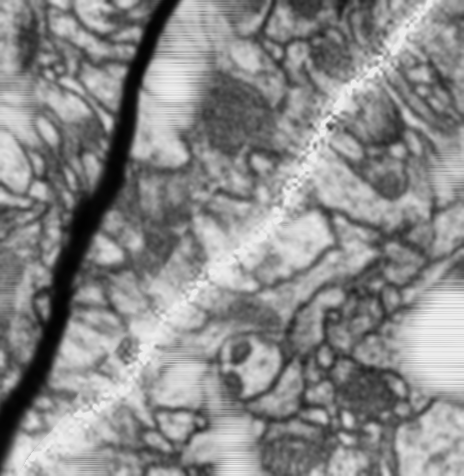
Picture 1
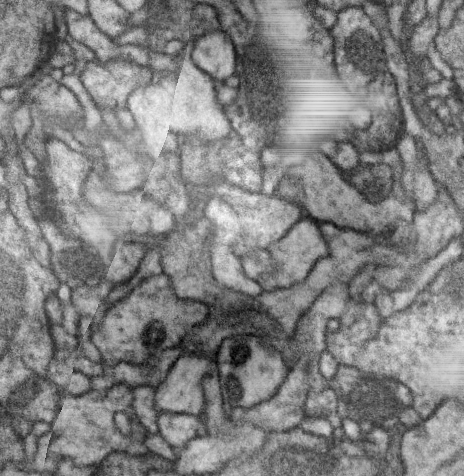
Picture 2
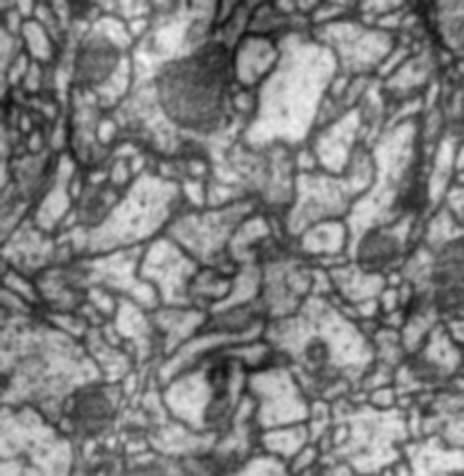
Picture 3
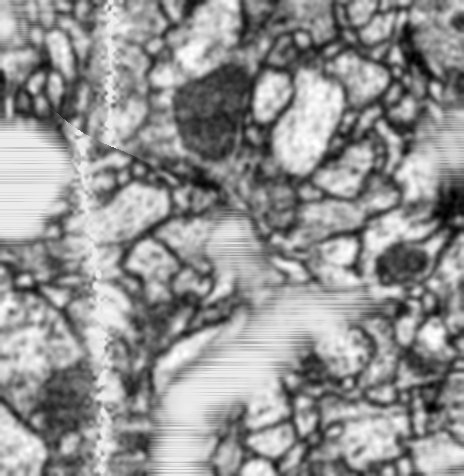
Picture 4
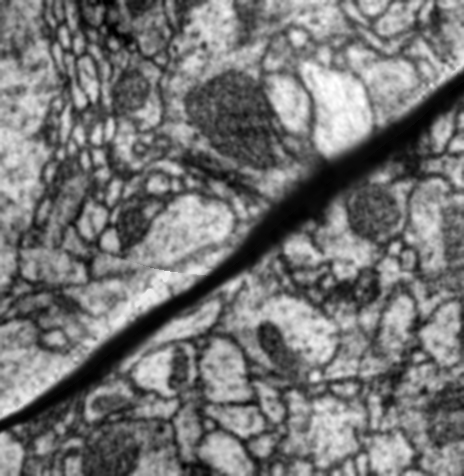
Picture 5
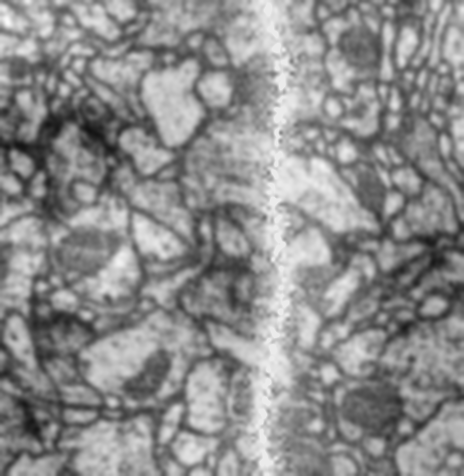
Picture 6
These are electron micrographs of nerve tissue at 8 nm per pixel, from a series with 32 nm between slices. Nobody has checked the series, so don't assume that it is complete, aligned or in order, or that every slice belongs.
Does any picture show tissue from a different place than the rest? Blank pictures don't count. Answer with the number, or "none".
none

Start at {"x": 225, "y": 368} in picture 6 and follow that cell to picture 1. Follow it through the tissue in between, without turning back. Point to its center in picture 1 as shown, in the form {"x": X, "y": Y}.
{"x": 180, "y": 391}

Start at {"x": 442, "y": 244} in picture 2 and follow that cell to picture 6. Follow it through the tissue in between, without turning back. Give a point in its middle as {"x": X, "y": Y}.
{"x": 436, "y": 212}

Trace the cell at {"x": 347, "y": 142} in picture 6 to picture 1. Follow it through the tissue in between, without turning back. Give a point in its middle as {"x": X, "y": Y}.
{"x": 348, "y": 147}

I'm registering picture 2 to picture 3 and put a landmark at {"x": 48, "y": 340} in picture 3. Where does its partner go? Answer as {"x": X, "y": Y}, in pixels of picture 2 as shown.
{"x": 419, "y": 321}

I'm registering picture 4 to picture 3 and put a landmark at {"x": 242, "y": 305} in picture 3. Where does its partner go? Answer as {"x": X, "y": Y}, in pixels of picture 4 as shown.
{"x": 225, "y": 300}

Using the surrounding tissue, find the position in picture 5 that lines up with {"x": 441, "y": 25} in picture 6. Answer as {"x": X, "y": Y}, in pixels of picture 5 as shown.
{"x": 59, "y": 62}

